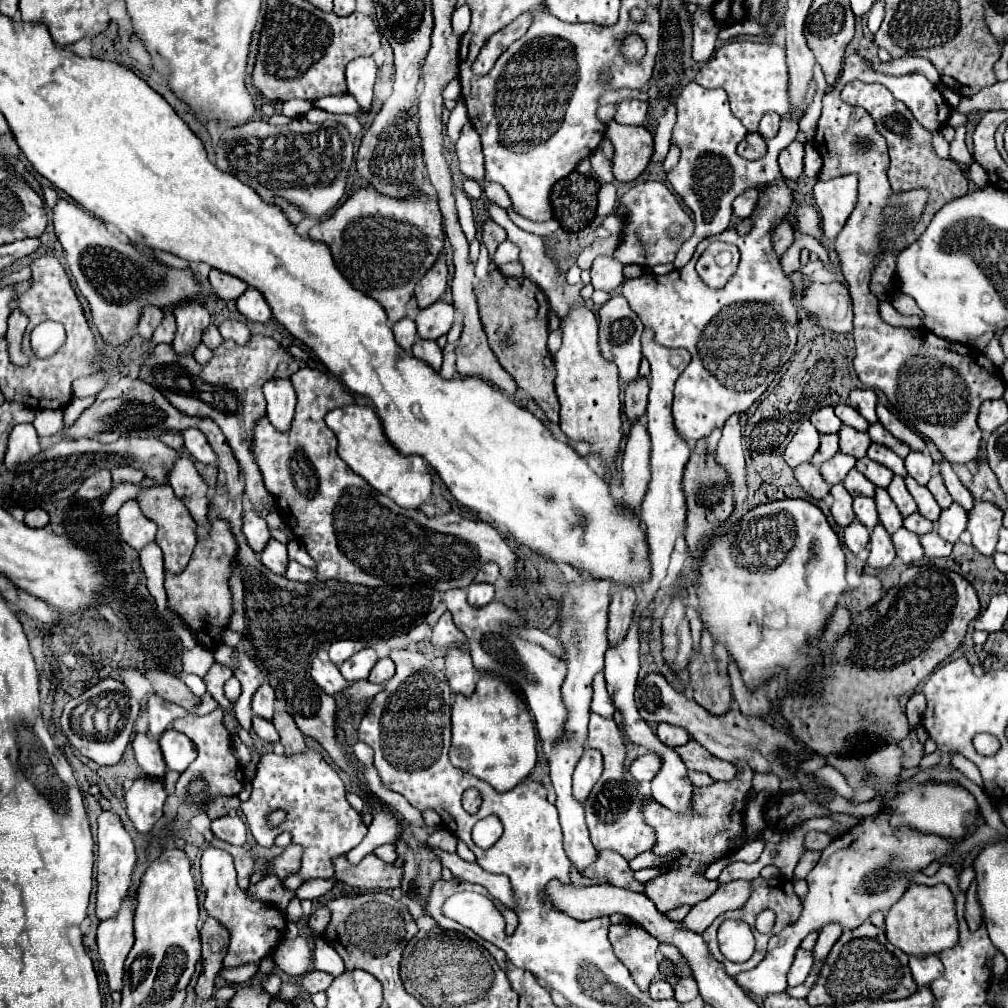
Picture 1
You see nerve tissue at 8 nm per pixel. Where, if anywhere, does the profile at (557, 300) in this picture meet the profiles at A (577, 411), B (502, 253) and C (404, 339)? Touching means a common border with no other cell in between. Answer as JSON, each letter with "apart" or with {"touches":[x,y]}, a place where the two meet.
{"A":{"touches":[572,311]},"B":{"touches":[516,247]},"C":"apart"}

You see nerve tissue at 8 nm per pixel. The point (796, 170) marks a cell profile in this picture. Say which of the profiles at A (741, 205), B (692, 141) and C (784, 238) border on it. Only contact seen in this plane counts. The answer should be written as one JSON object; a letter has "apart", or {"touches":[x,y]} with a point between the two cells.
{"A":"apart","B":{"touches":[778,156]},"C":"apart"}

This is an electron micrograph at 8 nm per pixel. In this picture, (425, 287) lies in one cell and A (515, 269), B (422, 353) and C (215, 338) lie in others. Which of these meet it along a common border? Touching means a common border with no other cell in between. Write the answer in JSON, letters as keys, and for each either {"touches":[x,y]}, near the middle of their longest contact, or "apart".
{"A":"apart","B":"apart","C":"apart"}

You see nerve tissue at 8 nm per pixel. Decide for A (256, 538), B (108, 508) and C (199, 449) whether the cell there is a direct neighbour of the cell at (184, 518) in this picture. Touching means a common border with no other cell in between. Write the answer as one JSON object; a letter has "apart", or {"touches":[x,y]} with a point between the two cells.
{"A":"apart","B":{"touches":[144,488]},"C":"apart"}

